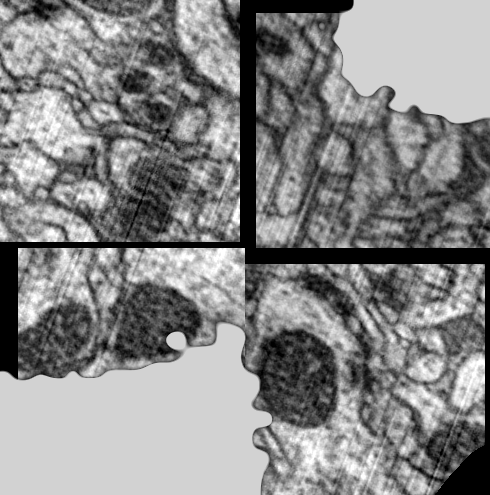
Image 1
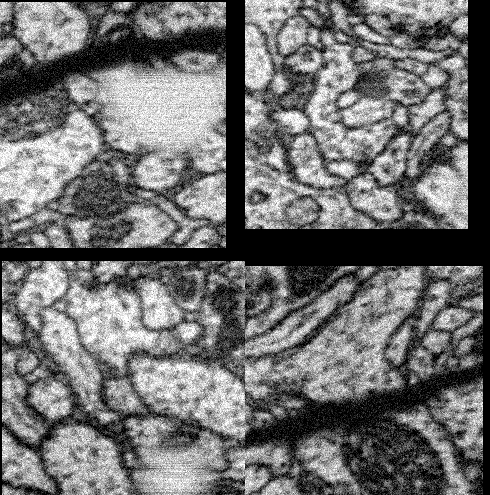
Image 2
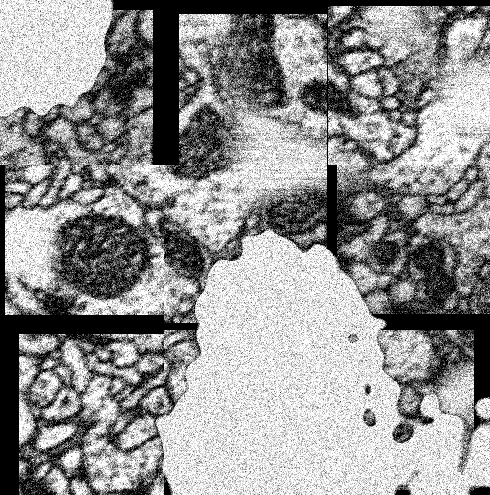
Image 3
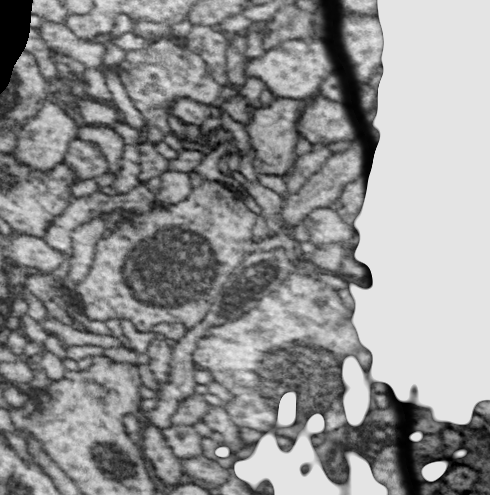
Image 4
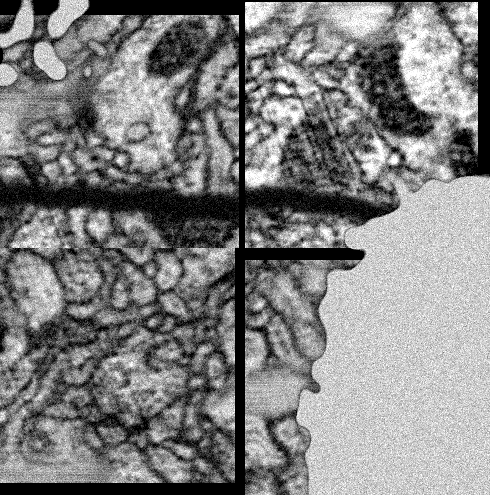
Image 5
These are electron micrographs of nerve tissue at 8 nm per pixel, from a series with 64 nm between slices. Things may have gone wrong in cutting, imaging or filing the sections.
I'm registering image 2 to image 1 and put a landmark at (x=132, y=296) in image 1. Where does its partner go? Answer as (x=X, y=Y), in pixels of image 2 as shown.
(x=61, y=103)

